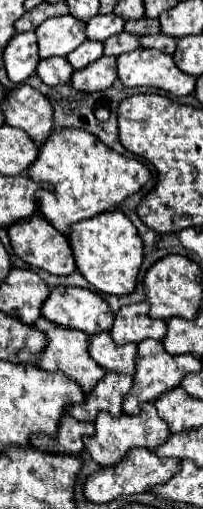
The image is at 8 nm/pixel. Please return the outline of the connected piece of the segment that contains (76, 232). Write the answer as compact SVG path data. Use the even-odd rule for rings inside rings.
M122 211L100 213L92 219L80 221L72 225L68 231L68 241L74 251L76 269L84 275L84 279L96 287L100 293L108 295L128 295L136 287L136 275L142 263L142 239L138 237L136 227Z

